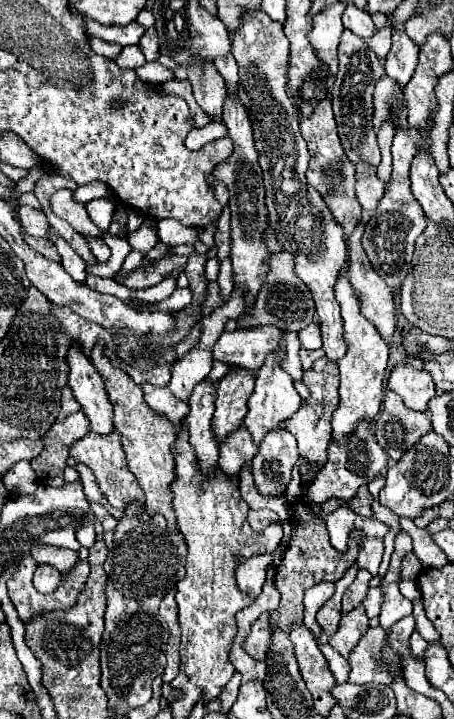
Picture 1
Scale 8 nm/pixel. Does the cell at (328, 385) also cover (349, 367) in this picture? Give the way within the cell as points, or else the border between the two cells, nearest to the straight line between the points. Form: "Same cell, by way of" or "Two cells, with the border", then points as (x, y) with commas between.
Two cells, with the border (331, 439), (333, 432), (331, 425), (332, 414), (336, 411), (339, 402), (340, 371), (337, 361)

